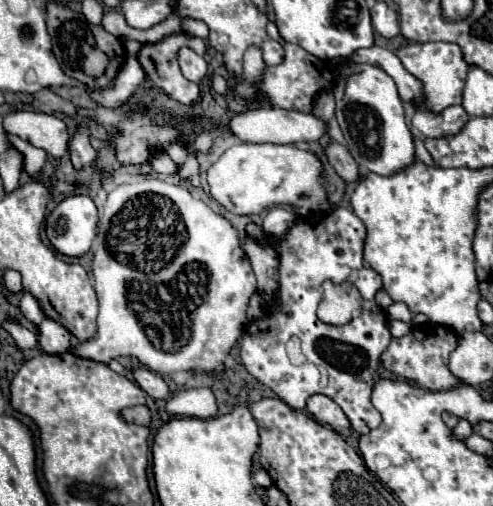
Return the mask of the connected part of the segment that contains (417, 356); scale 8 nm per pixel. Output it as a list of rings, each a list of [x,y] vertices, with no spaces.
[[[431,324],[429,328],[415,328],[415,334],[407,334],[401,338],[393,338],[387,350],[381,356],[381,364],[393,372],[395,376],[403,376],[411,382],[417,382],[429,392],[441,392],[441,390],[453,390],[459,386],[459,378],[455,378],[449,370],[449,354],[457,348],[459,336],[453,330],[447,330],[445,326]]]

